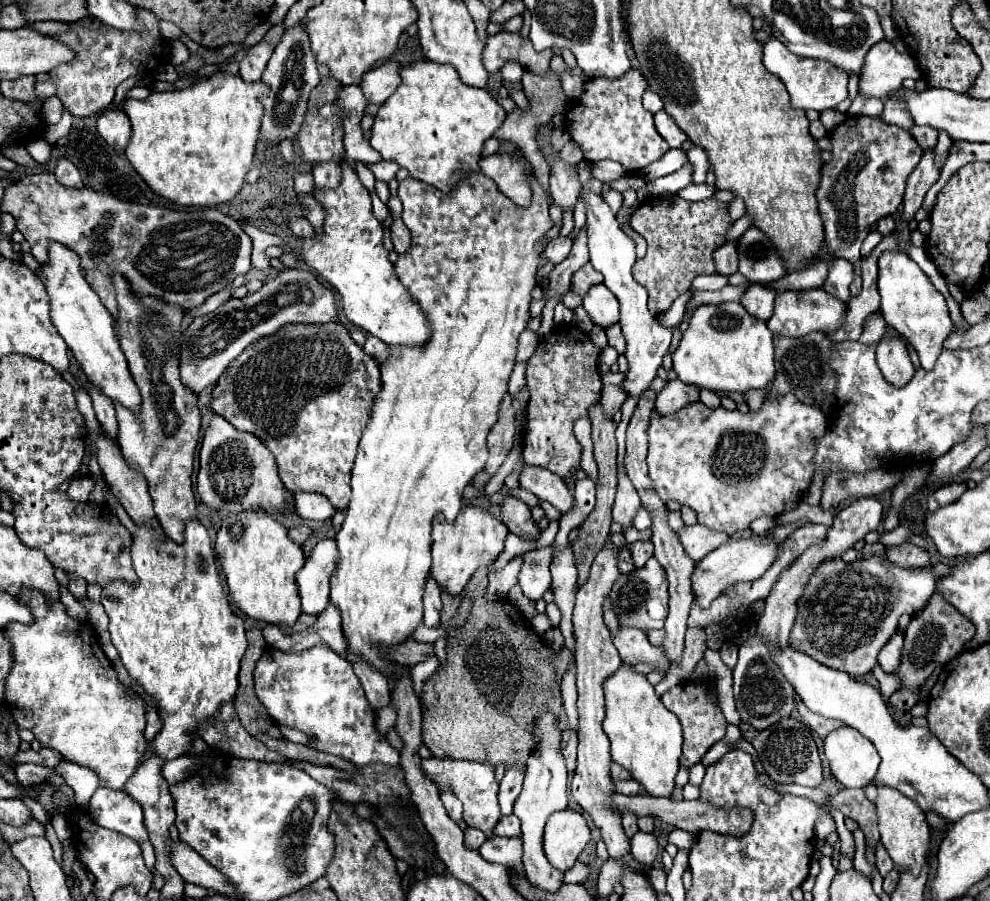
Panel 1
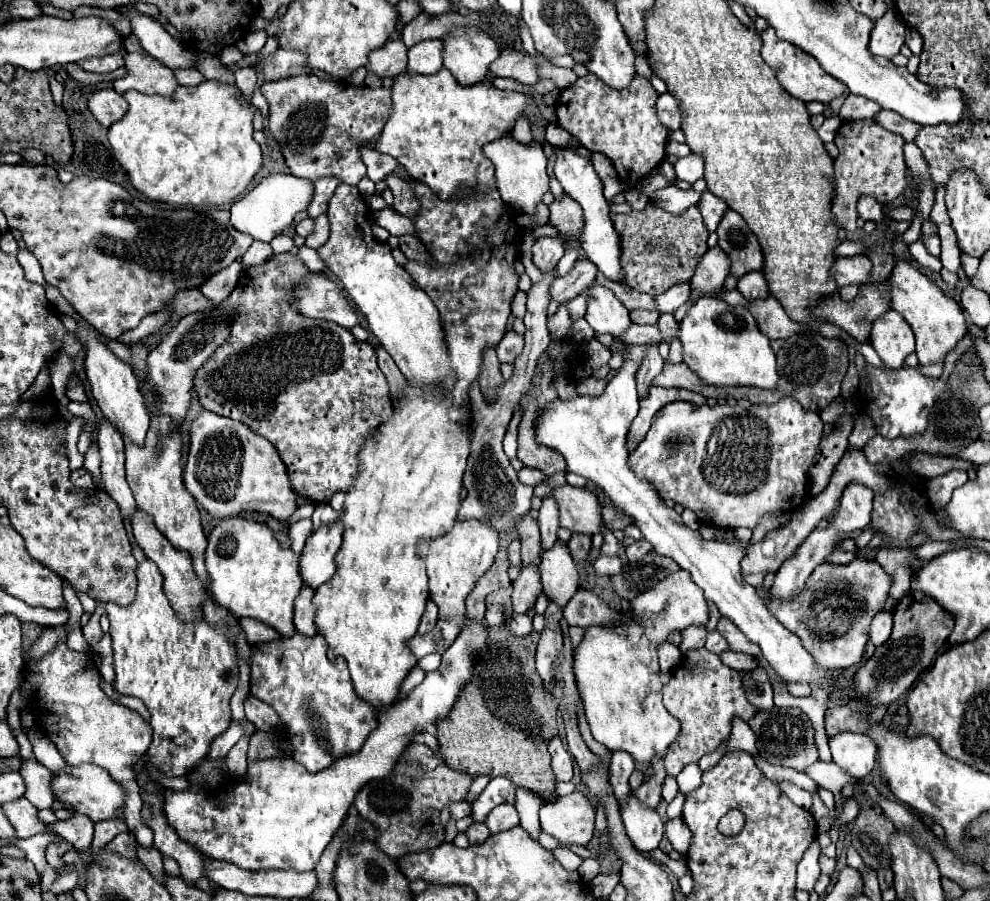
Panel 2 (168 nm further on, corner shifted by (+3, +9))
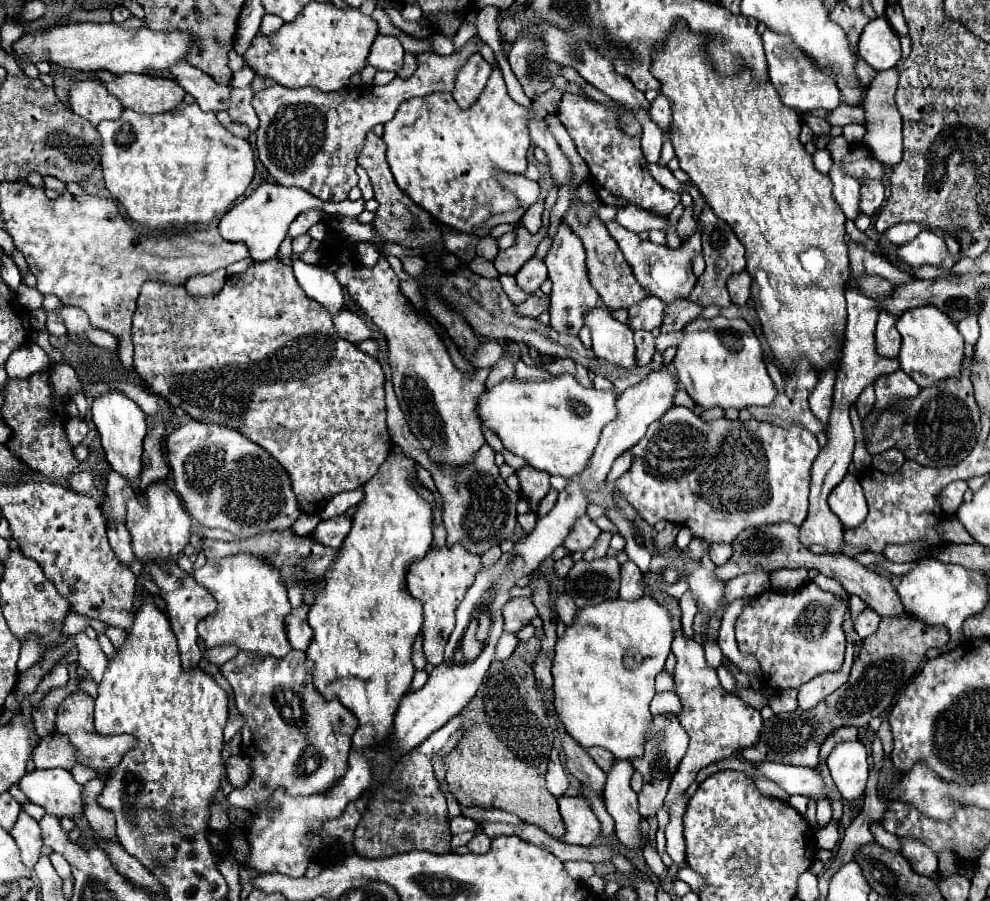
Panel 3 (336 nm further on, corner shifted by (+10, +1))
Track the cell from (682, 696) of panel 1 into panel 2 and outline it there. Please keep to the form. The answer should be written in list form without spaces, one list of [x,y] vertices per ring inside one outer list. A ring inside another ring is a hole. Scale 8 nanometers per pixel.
[[[704,647],[688,651],[684,655],[680,667],[662,687],[662,695],[666,709],[672,711],[672,715],[682,725],[678,739],[668,747],[668,753],[664,757],[666,773],[672,777],[676,777],[684,765],[698,763],[704,753],[710,753],[720,743],[724,743],[730,735],[734,715],[748,721],[756,713],[756,709],[746,701],[740,673],[732,667],[726,667],[718,655],[704,651]]]

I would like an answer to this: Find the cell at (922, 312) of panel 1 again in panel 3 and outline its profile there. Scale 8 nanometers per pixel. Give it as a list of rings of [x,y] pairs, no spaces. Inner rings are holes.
[[[925,305],[905,311],[897,321],[897,331],[901,333],[901,351],[899,363],[901,369],[919,385],[931,387],[933,383],[949,377],[961,375],[963,363],[963,337],[957,331],[957,325],[937,307]]]

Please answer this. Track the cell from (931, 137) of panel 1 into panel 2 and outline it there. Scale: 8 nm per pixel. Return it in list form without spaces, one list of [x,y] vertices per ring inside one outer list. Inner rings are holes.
[[[882,109],[874,119],[876,119],[882,127],[886,127],[888,131],[902,135],[906,141],[914,141],[914,139],[916,139],[916,133],[922,129],[918,123],[912,123],[912,121],[904,119],[902,115],[896,115],[896,113],[884,111],[884,109]]]

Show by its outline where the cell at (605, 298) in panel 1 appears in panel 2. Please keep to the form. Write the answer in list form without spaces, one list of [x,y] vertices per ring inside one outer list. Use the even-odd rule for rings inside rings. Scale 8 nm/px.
[[[594,281],[588,289],[586,321],[596,333],[610,333],[614,337],[618,337],[632,323],[628,309],[620,303],[620,299],[598,281]]]

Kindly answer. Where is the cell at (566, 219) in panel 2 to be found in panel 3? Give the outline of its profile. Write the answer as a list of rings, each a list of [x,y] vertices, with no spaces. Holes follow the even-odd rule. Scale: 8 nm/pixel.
[[[561,225],[553,245],[545,257],[545,265],[549,271],[549,279],[553,283],[551,289],[551,305],[549,305],[549,315],[551,315],[551,327],[557,333],[571,333],[577,335],[585,323],[585,315],[589,311],[593,311],[599,303],[599,295],[597,291],[591,287],[589,277],[587,277],[587,265],[585,265],[585,247],[581,243],[581,239],[577,239],[577,235],[567,227]]]

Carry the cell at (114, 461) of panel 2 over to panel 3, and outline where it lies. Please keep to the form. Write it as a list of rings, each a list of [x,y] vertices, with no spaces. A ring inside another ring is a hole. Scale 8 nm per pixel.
[[[125,523],[121,525],[115,525],[107,531],[109,535],[109,543],[111,543],[111,549],[113,553],[117,555],[117,559],[121,561],[121,565],[129,567],[133,563],[133,551],[131,551],[131,539],[129,539],[129,531],[125,527]]]

